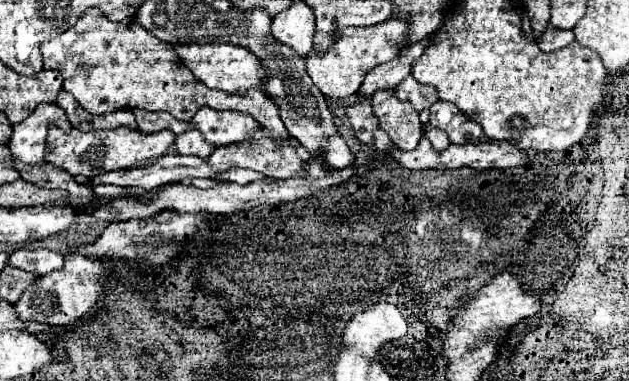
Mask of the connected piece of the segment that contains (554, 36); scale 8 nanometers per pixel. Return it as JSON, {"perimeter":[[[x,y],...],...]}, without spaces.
{"perimeter":[[[551,23],[547,25],[547,29],[541,33],[541,43],[539,49],[545,51],[545,53],[551,53],[551,51],[557,51],[557,49],[563,49],[567,45],[571,45],[575,41],[575,35],[573,31],[561,31],[561,29],[555,29]]]}

